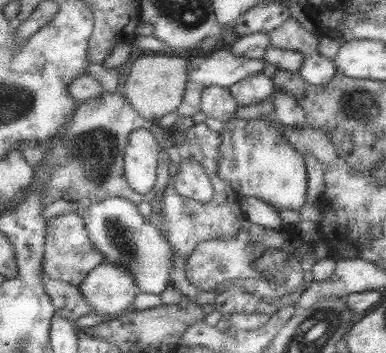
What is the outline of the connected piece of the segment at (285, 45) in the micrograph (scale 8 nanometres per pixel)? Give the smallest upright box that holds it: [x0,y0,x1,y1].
[268,19,318,58]

